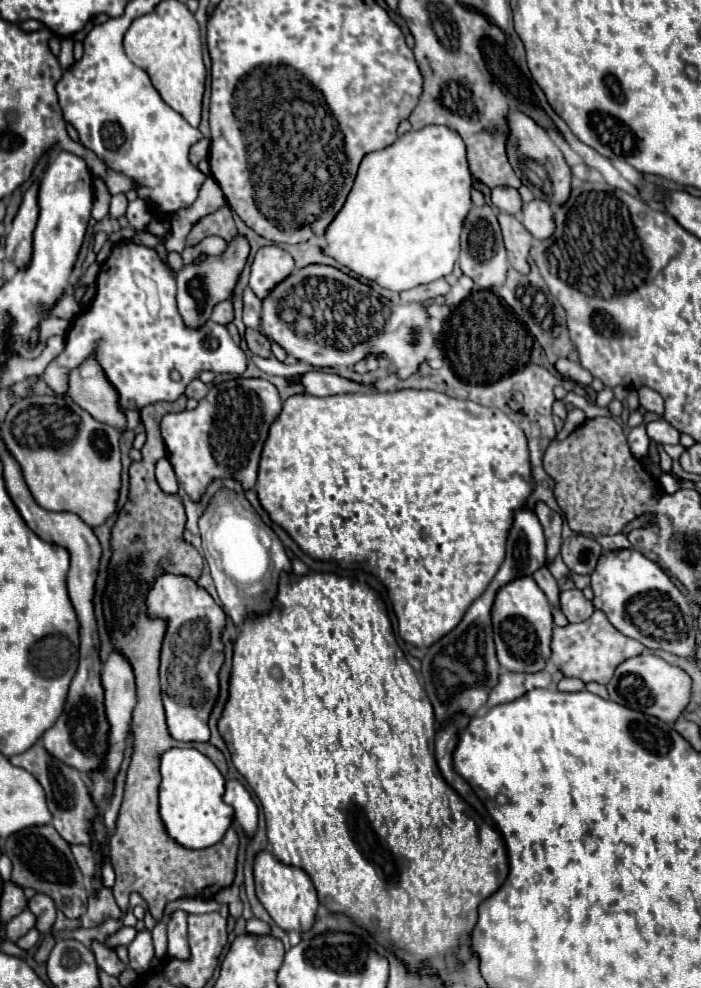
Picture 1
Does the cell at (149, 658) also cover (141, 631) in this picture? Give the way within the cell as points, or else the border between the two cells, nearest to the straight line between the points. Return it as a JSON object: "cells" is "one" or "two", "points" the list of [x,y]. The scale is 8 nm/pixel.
{"cells":"one","points":[[145,645]]}

